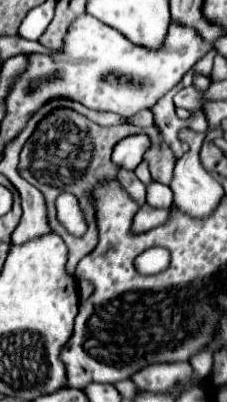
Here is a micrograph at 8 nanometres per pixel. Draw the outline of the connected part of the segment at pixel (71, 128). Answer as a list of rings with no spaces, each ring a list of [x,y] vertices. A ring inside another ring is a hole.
[[[55,108],[49,116],[45,116],[37,124],[35,132],[31,134],[31,138],[27,140],[27,144],[23,148],[23,158],[19,162],[19,174],[43,192],[43,196],[47,200],[47,206],[49,206],[49,224],[67,242],[69,270],[71,272],[75,272],[75,264],[83,258],[83,254],[93,250],[93,246],[97,244],[97,238],[99,238],[93,192],[99,184],[117,180],[117,174],[121,170],[121,166],[113,164],[111,150],[113,150],[115,142],[119,142],[121,138],[125,138],[129,134],[137,134],[137,132],[147,132],[149,136],[155,134],[155,170],[157,170],[155,180],[159,180],[163,184],[169,182],[171,172],[173,172],[173,156],[171,156],[171,150],[167,150],[167,146],[163,144],[163,140],[157,134],[155,128],[145,130],[145,128],[137,128],[133,124],[119,124],[119,126],[105,128],[105,126],[99,126],[99,124],[91,122],[89,118],[81,116],[79,112],[75,112],[71,108]],[[61,192],[71,192],[73,196],[77,196],[77,200],[81,202],[81,206],[85,210],[85,216],[87,216],[87,222],[89,222],[89,232],[85,232],[85,236],[81,236],[81,238],[69,234],[65,230],[65,226],[57,220],[55,200]]]

